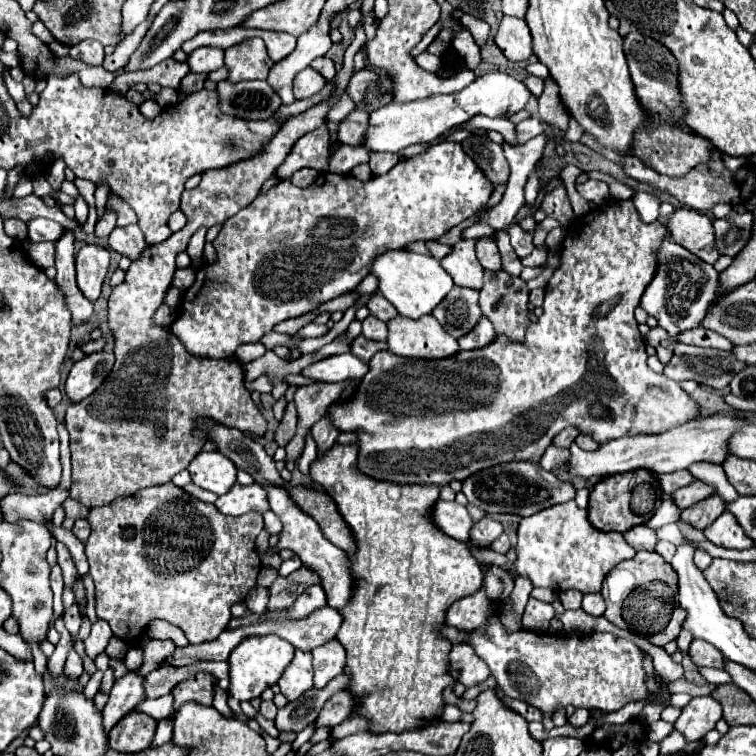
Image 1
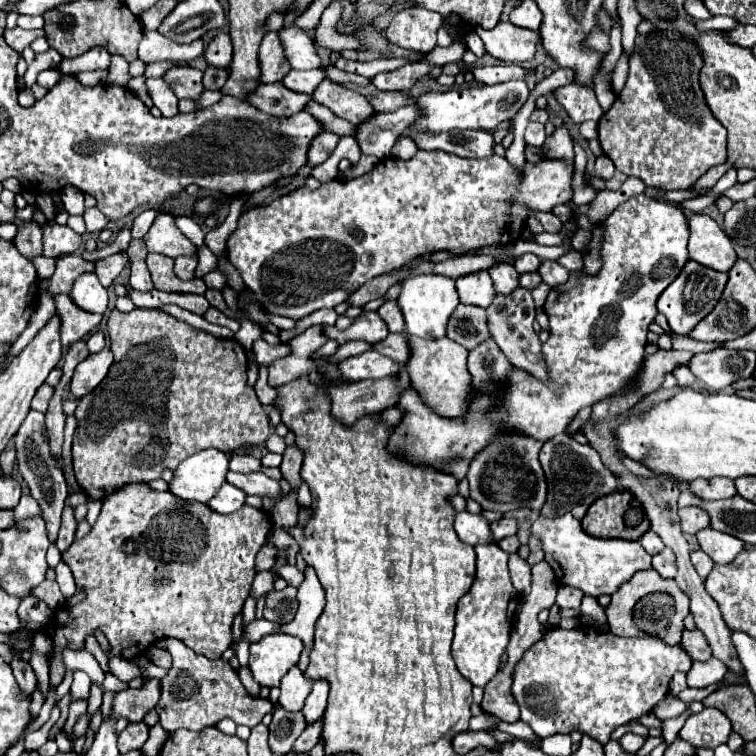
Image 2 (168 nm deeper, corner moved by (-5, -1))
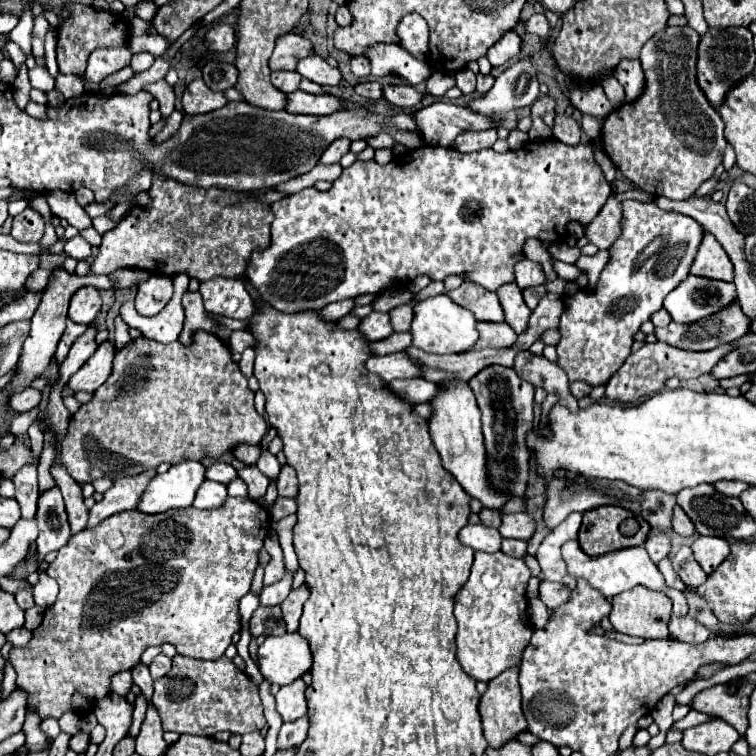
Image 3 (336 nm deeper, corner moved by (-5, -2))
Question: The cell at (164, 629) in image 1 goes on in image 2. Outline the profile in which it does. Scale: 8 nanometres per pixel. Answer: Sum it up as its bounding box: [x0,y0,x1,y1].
[155,639,273,733]

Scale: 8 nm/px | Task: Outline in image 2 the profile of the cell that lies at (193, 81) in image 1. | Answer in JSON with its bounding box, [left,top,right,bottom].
[203,67,227,91]

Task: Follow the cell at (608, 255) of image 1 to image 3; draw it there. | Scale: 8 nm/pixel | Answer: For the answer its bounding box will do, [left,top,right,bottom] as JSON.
[557,200,705,388]

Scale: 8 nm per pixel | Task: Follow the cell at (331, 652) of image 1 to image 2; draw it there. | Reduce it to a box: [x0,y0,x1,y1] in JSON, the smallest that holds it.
[303,679,329,723]

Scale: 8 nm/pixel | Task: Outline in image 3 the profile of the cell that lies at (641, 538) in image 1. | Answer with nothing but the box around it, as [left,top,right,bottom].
[645,532,671,564]

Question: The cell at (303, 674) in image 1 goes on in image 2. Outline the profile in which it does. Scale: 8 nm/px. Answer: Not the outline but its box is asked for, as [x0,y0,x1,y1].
[279,665,313,711]

